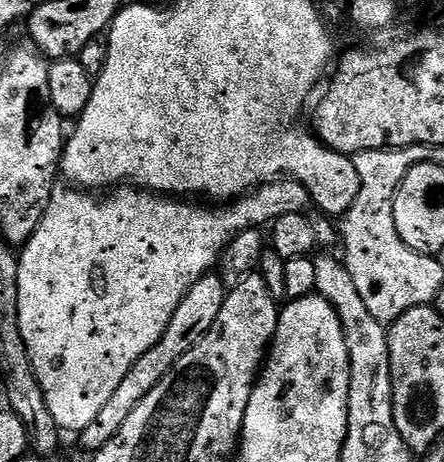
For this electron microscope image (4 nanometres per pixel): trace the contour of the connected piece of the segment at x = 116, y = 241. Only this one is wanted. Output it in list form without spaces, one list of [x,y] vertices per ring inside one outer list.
[[[295,180],[266,182],[235,199],[231,204],[217,205],[220,206],[217,210],[211,210],[208,206],[195,206],[192,203],[195,201],[192,200],[154,194],[151,190],[143,188],[116,188],[104,196],[109,196],[109,198],[104,198],[99,202],[96,199],[99,197],[95,193],[85,192],[83,189],[73,188],[68,184],[62,186],[53,189],[52,199],[48,202],[46,212],[42,216],[34,236],[30,236],[30,240],[18,254],[20,259],[18,264],[18,324],[22,328],[22,340],[26,340],[26,348],[30,352],[30,360],[34,364],[38,384],[42,384],[46,405],[50,407],[50,416],[54,416],[54,420],[64,432],[84,430],[98,417],[98,412],[102,412],[102,407],[110,401],[110,396],[114,396],[114,388],[118,388],[118,384],[122,384],[126,372],[130,372],[130,368],[134,368],[134,364],[138,364],[138,360],[144,353],[150,348],[154,348],[154,344],[158,344],[158,340],[162,340],[162,332],[166,332],[166,328],[170,324],[170,316],[174,316],[174,312],[178,312],[178,304],[182,304],[182,300],[190,292],[190,288],[194,288],[194,284],[198,284],[198,280],[202,280],[202,276],[209,273],[219,263],[222,252],[230,244],[230,240],[234,240],[234,236],[238,236],[238,232],[267,227],[276,219],[287,214],[303,214],[310,206],[308,190],[301,182]]]

